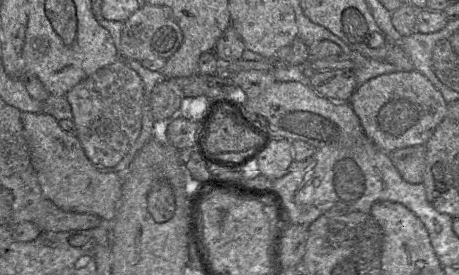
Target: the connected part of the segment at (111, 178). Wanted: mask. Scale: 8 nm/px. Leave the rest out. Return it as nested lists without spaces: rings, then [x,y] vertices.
[[[22,112],[21,120],[44,196],[65,211],[93,213],[103,221],[112,222],[122,195],[122,180],[113,168],[94,165],[78,137],[64,131],[52,115]]]

